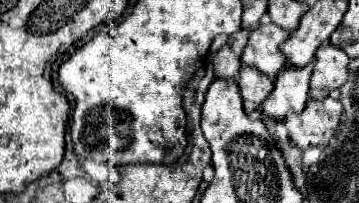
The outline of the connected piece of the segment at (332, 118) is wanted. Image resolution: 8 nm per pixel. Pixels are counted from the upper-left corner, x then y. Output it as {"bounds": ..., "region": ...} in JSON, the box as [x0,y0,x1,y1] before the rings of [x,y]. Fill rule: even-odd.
{"bounds":[285,96,343,150],"region":[[[329,96],[321,102],[307,100],[307,106],[301,114],[287,114],[285,118],[289,138],[303,150],[329,142],[335,136],[341,112],[343,106],[337,98]]]}

